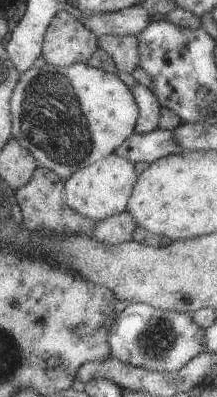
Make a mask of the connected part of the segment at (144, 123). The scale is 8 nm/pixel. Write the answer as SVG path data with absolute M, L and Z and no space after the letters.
M140 83L130 89L136 100L137 108L139 108L139 118L137 118L133 135L147 134L147 132L159 129L158 124L159 118L161 118L162 106L155 93Z

